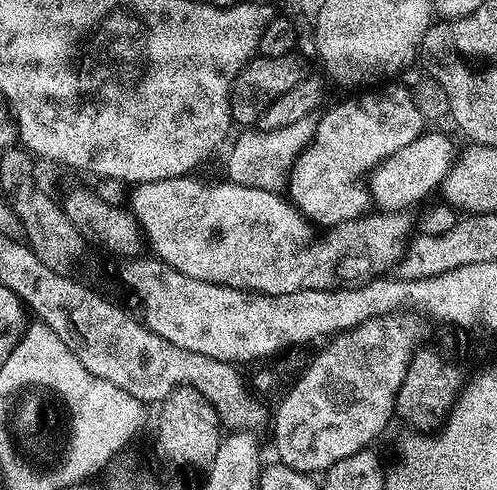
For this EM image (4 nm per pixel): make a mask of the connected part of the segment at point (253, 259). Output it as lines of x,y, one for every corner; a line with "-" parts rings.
184,176
140,182
132,190
135,191
131,194
129,209
143,230
146,245
155,249
156,259
193,280
237,286
257,294
292,294
302,290
341,290
348,286
362,286
364,282
384,277
390,271
387,269
395,261
400,261
409,240
408,215
403,212
364,213
358,218
326,227
320,233
323,235
315,238
316,227
282,193
239,186
228,180
222,180
216,186
206,186
195,176

